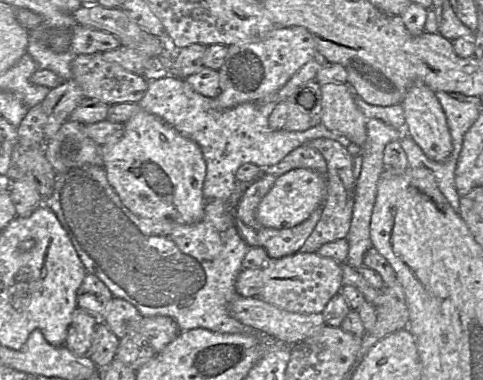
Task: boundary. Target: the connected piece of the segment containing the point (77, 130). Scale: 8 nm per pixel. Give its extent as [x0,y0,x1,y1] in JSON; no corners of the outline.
[45,119,103,174]

